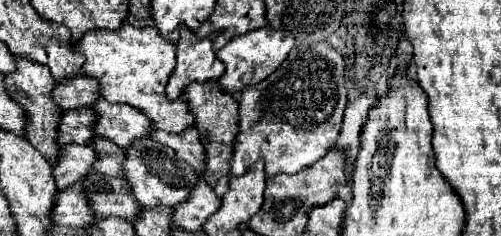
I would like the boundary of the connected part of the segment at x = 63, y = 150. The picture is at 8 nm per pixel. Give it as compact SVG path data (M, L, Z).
M64 145L60 147L58 163L54 167L54 179L60 189L74 185L76 181L82 181L84 175L92 171L92 165L96 161L96 153L92 147L82 145Z

